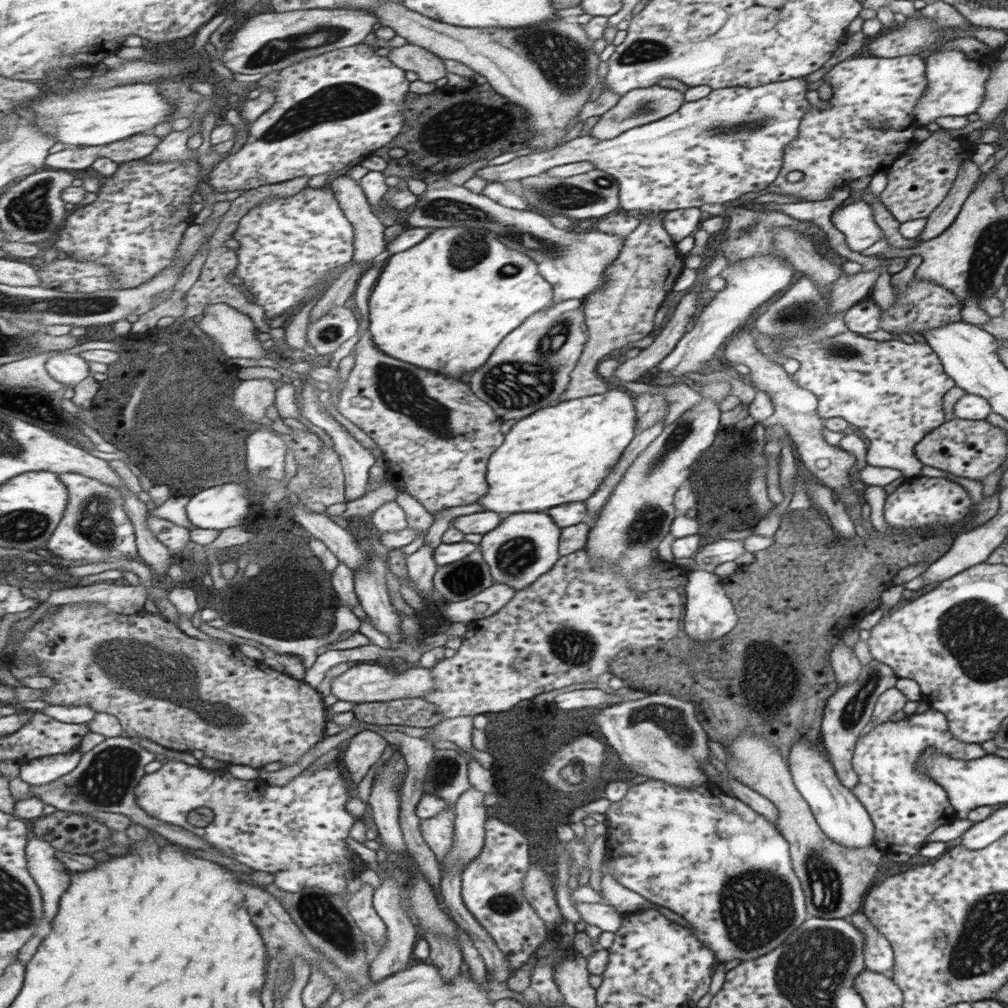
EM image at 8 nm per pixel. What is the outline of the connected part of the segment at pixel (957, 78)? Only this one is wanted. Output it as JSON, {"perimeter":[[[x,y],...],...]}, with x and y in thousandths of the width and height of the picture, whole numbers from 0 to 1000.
{"perimeter":[[[949,49],[928,51],[917,61],[920,63],[921,83],[908,106],[908,119],[912,125],[926,122],[932,116],[958,116],[969,110],[975,98],[975,87],[982,72],[981,66],[958,59],[956,54]]]}

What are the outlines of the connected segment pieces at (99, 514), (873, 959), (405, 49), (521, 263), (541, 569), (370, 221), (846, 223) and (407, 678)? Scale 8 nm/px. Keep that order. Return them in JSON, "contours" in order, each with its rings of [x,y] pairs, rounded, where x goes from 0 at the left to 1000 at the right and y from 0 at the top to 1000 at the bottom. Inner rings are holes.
{"contours":[[[[64,469],[60,471],[63,479],[67,482],[68,487],[68,504],[64,507],[63,514],[60,521],[56,524],[56,528],[49,535],[49,544],[53,550],[64,554],[64,556],[84,556],[84,554],[118,554],[118,557],[124,553],[134,554],[138,551],[137,538],[135,535],[135,522],[126,509],[126,504],[123,502],[125,494],[119,484],[111,483],[104,480],[101,476],[90,474],[89,472],[82,472],[76,469]]],[[[850,904],[838,912],[857,926],[857,960],[883,970],[887,948],[882,934],[871,924],[858,906]]],[[[408,44],[390,47],[385,57],[400,69],[412,71],[416,78],[423,82],[431,82],[443,75],[442,63],[423,47]]],[[[434,226],[420,240],[384,257],[365,299],[366,324],[372,341],[386,353],[449,375],[477,365],[499,333],[523,313],[549,302],[548,284],[535,271],[532,259],[507,248],[481,226]]],[[[535,508],[506,510],[479,532],[481,560],[484,562],[488,577],[507,581],[510,586],[525,581],[527,577],[537,572],[537,569],[544,568],[555,556],[556,550],[553,550],[553,538],[556,538],[555,524],[544,510]]],[[[337,173],[328,181],[342,214],[353,229],[352,261],[368,260],[382,248],[382,222],[368,209],[356,179]]],[[[852,175],[850,179],[843,181],[842,198],[846,198],[846,201],[826,207],[823,214],[824,222],[836,232],[844,250],[852,251],[877,234],[864,215],[864,206],[850,191],[860,187],[863,177],[864,175]]],[[[359,657],[349,661],[344,667],[334,671],[329,677],[329,688],[335,694],[352,696],[386,696],[401,692],[418,694],[432,686],[433,673],[428,663],[408,662],[398,667],[388,667],[370,657]]]]}

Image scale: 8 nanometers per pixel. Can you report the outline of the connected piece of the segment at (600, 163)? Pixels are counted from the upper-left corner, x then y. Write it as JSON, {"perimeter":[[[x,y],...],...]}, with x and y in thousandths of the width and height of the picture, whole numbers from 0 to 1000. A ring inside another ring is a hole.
{"perimeter":[[[797,76],[786,77],[779,80],[765,81],[762,84],[749,85],[749,86],[718,86],[718,88],[706,88],[703,94],[698,95],[694,99],[688,101],[679,101],[677,105],[671,110],[654,120],[647,120],[638,125],[632,125],[626,127],[617,133],[610,135],[606,138],[590,138],[586,137],[583,133],[576,136],[568,137],[568,139],[557,142],[549,149],[541,149],[539,152],[527,152],[523,155],[517,155],[511,157],[502,163],[496,165],[481,165],[470,172],[472,175],[477,176],[483,182],[492,181],[496,182],[499,179],[517,179],[517,177],[523,177],[523,175],[531,175],[535,172],[541,172],[541,169],[545,167],[551,167],[551,165],[558,165],[559,163],[566,163],[570,161],[584,161],[591,169],[606,174],[613,183],[613,205],[620,209],[627,211],[628,208],[642,208],[642,210],[650,211],[655,209],[672,208],[674,206],[693,206],[695,202],[717,202],[717,200],[723,200],[723,198],[729,198],[733,196],[735,192],[739,190],[752,190],[757,189],[757,187],[761,183],[766,183],[771,175],[772,169],[775,168],[777,157],[777,146],[783,141],[789,139],[792,131],[792,126],[797,117],[797,112],[801,112],[801,99],[797,97],[797,91],[799,91],[799,83]]]}

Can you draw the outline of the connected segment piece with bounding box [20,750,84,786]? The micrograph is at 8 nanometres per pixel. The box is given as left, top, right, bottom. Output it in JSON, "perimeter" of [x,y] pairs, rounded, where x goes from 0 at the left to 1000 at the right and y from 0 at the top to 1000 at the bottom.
{"perimeter":[[[76,744],[53,751],[31,753],[21,759],[20,771],[35,780],[59,774],[78,760],[82,749]]]}

